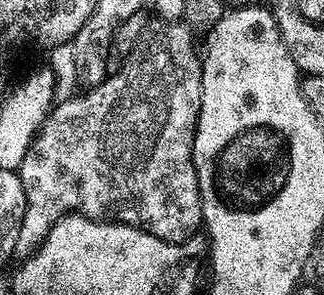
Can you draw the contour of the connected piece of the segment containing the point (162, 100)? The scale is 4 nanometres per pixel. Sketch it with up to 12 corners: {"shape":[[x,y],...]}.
{"shape":[[154,18],[17,169],[16,253],[77,214],[202,223],[202,62]]}

